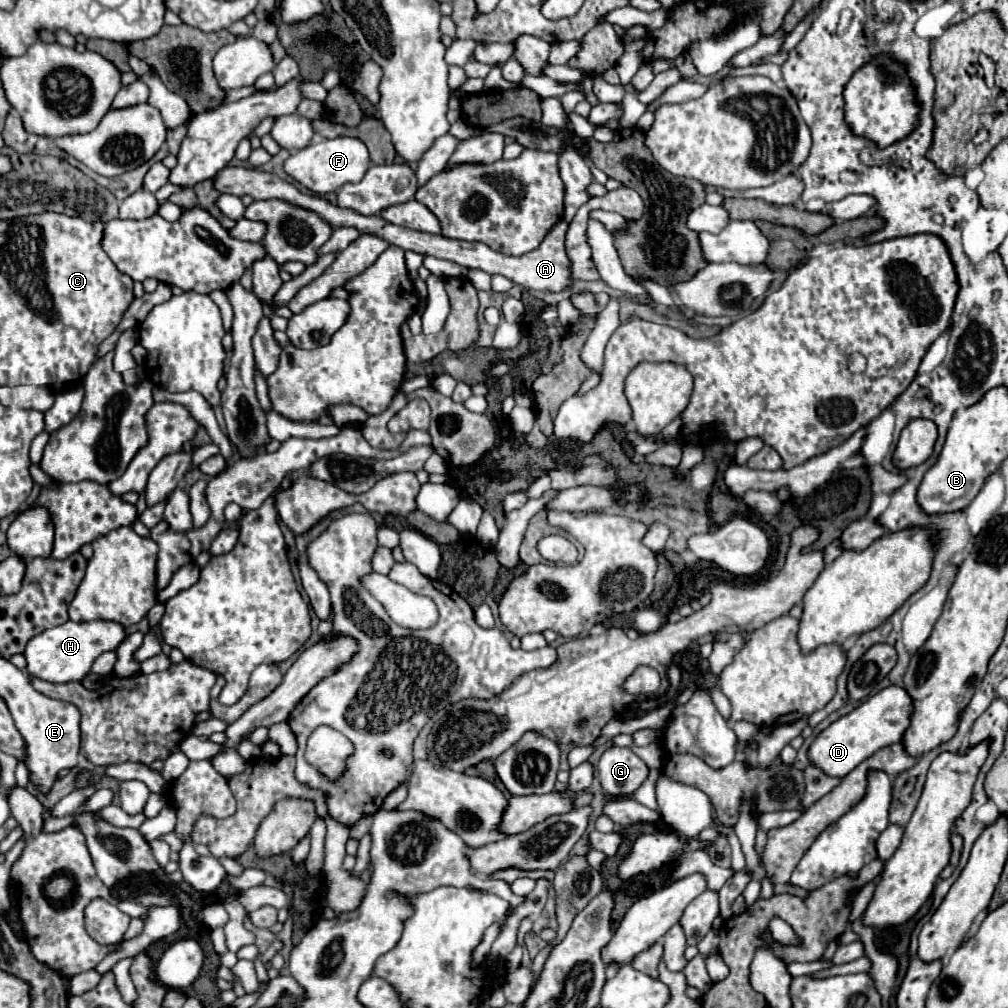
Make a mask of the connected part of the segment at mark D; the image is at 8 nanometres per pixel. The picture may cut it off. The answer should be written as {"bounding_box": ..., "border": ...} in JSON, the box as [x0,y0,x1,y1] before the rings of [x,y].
{"bounding_box":[808,685,910,779],"border":[[[894,685],[886,687],[868,701],[864,701],[860,707],[856,707],[852,713],[840,717],[822,733],[818,733],[808,749],[808,759],[814,767],[822,769],[826,775],[842,779],[854,767],[858,767],[858,763],[874,755],[878,749],[902,741],[902,735],[910,725],[908,717],[910,717],[910,697],[906,695],[906,691]]]}

